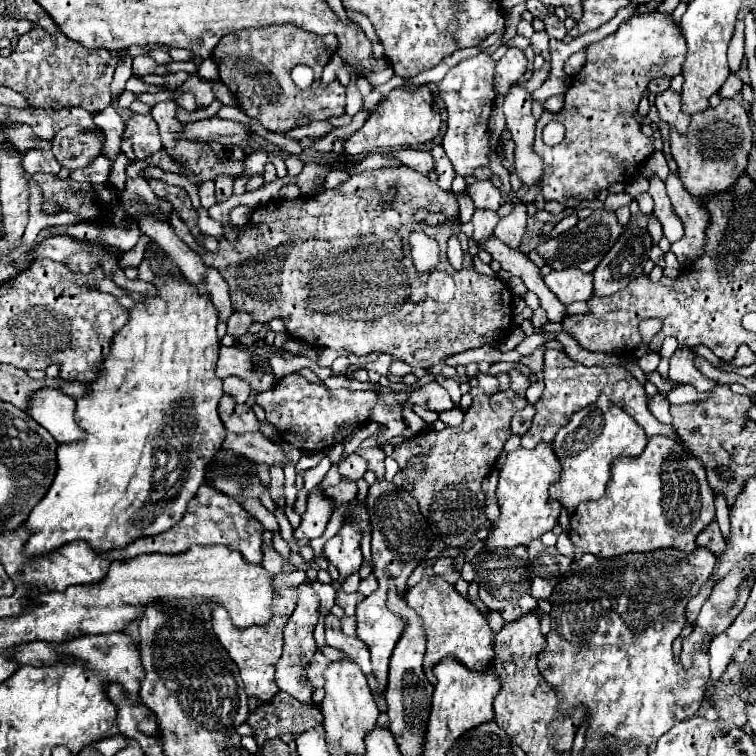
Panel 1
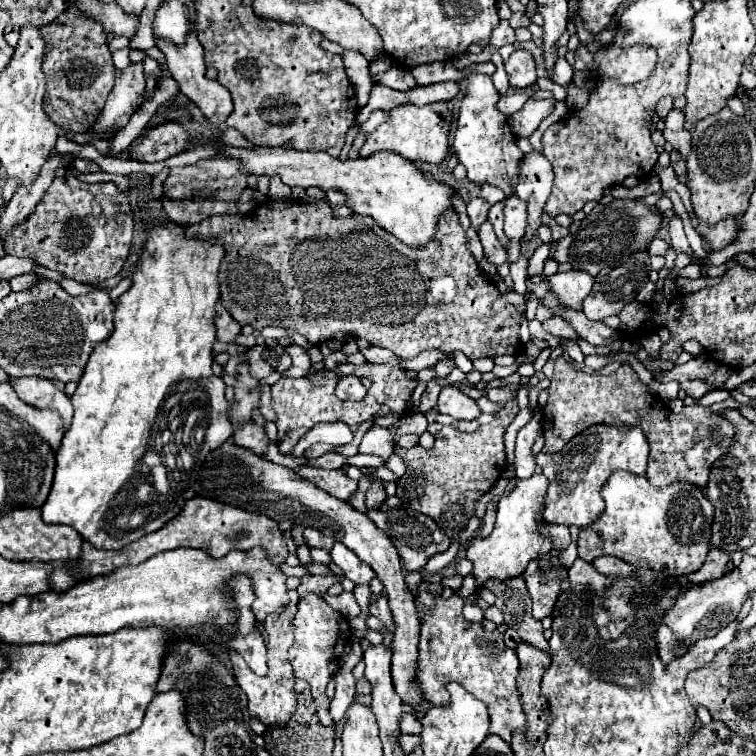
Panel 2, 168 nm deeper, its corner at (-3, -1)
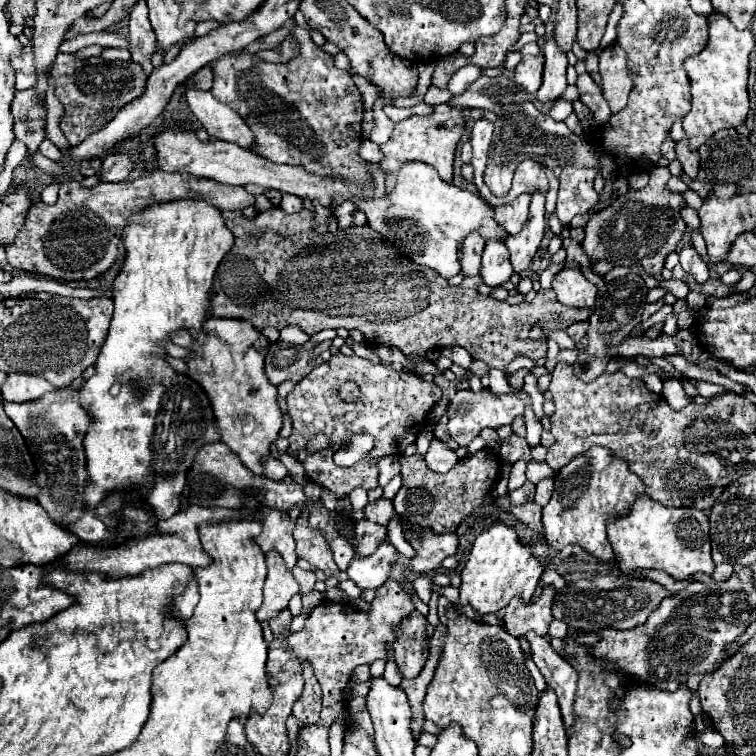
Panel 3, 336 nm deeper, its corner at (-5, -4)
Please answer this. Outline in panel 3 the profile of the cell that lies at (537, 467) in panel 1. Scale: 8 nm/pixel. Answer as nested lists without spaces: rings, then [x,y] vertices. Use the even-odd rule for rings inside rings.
[[[493,524],[489,530],[481,532],[473,544],[469,560],[461,572],[459,600],[457,606],[471,606],[479,616],[503,610],[513,596],[519,596],[523,602],[531,600],[543,566],[531,556],[531,548],[523,546],[517,538],[517,532],[509,524]]]

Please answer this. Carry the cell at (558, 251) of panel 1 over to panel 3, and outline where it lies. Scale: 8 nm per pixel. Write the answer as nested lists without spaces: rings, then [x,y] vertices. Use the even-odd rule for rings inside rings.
[[[653,168],[649,172],[649,184],[641,190],[621,194],[609,208],[593,214],[585,226],[583,250],[591,260],[609,260],[615,266],[643,266],[647,274],[661,274],[667,254],[675,252],[683,242],[687,224],[681,218],[685,200],[681,192],[671,192],[667,182],[671,172],[667,168]]]

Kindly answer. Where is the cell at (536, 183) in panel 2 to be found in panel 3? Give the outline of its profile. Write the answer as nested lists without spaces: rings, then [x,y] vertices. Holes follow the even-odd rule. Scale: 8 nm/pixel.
[[[535,192],[533,200],[531,200],[529,218],[527,218],[523,230],[517,236],[505,240],[513,272],[523,274],[529,270],[529,266],[539,250],[539,244],[543,240],[543,234],[545,234],[545,196]]]

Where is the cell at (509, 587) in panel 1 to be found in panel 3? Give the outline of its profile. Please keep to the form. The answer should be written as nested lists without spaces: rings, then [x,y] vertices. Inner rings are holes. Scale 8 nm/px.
[[[525,636],[533,650],[533,662],[541,670],[547,686],[557,694],[561,716],[565,722],[565,730],[573,726],[573,700],[577,690],[577,672],[571,664],[559,656],[551,644],[541,636]]]

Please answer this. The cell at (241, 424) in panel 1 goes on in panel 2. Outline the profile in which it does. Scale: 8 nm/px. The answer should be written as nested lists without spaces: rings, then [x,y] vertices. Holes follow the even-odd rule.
[[[247,421],[245,425],[237,427],[237,429],[233,431],[233,441],[235,441],[237,445],[243,445],[245,449],[251,449],[253,453],[259,453],[259,455],[265,453],[265,447],[267,447],[267,443],[269,443],[269,439],[267,439],[267,435],[265,435],[265,429],[259,427],[259,425],[253,423],[253,421]]]

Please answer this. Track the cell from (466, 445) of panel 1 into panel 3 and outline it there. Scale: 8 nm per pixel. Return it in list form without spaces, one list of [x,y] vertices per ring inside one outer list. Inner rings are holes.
[[[481,450],[473,456],[459,460],[459,464],[447,474],[431,472],[425,460],[419,456],[401,456],[399,462],[401,462],[403,486],[397,492],[393,506],[399,516],[423,528],[429,528],[435,534],[455,532],[457,526],[469,514],[473,514],[479,506],[483,506],[487,494],[491,492],[499,476],[499,456],[495,456],[489,450]]]

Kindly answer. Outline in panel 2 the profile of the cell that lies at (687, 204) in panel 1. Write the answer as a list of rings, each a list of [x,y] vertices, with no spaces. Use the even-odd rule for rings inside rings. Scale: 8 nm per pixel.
[[[731,217],[723,219],[717,225],[709,225],[709,223],[699,221],[697,231],[709,243],[709,247],[715,251],[715,249],[723,249],[725,245],[729,245],[729,243],[733,243],[737,239],[739,223],[737,223],[737,219],[731,219]]]

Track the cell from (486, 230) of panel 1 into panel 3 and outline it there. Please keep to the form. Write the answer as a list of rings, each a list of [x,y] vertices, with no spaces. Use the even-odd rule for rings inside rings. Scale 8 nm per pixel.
[[[489,240],[483,252],[483,266],[481,266],[481,278],[487,286],[497,288],[509,282],[513,270],[509,264],[509,250],[503,242]]]

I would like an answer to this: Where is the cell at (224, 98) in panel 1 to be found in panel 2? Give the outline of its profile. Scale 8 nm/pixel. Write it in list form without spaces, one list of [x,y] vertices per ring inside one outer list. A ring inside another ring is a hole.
[[[195,31],[187,35],[187,41],[183,45],[175,45],[169,41],[157,41],[157,47],[165,53],[167,57],[167,65],[169,65],[169,73],[175,77],[175,81],[179,83],[179,91],[189,97],[193,103],[199,105],[199,109],[203,111],[205,117],[209,117],[213,123],[221,123],[231,115],[233,103],[231,103],[231,93],[219,83],[219,81],[211,81],[207,79],[205,71],[207,65],[203,61],[203,47],[197,41]]]

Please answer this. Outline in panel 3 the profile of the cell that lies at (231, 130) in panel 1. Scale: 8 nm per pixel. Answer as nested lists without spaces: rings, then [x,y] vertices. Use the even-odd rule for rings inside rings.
[[[109,154],[103,158],[103,166],[97,172],[101,182],[123,182],[133,170],[133,162],[127,154]]]

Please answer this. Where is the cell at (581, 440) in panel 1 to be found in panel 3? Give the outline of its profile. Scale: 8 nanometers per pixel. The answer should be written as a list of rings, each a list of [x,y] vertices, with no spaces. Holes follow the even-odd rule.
[[[591,448],[585,456],[573,458],[565,468],[559,470],[553,496],[543,508],[543,538],[555,552],[565,546],[581,546],[597,560],[613,566],[615,554],[607,540],[605,522],[615,516],[625,516],[641,494],[645,494],[643,480],[629,472],[621,458],[611,456],[607,448]]]

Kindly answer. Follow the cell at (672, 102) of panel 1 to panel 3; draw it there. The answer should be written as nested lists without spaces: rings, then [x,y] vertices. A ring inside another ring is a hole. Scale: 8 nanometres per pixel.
[[[683,138],[681,142],[677,142],[675,152],[677,152],[677,160],[679,160],[681,166],[683,166],[683,172],[685,172],[691,180],[695,180],[695,178],[697,178],[697,172],[699,172],[699,154],[689,150],[689,142],[687,142],[685,138]]]

